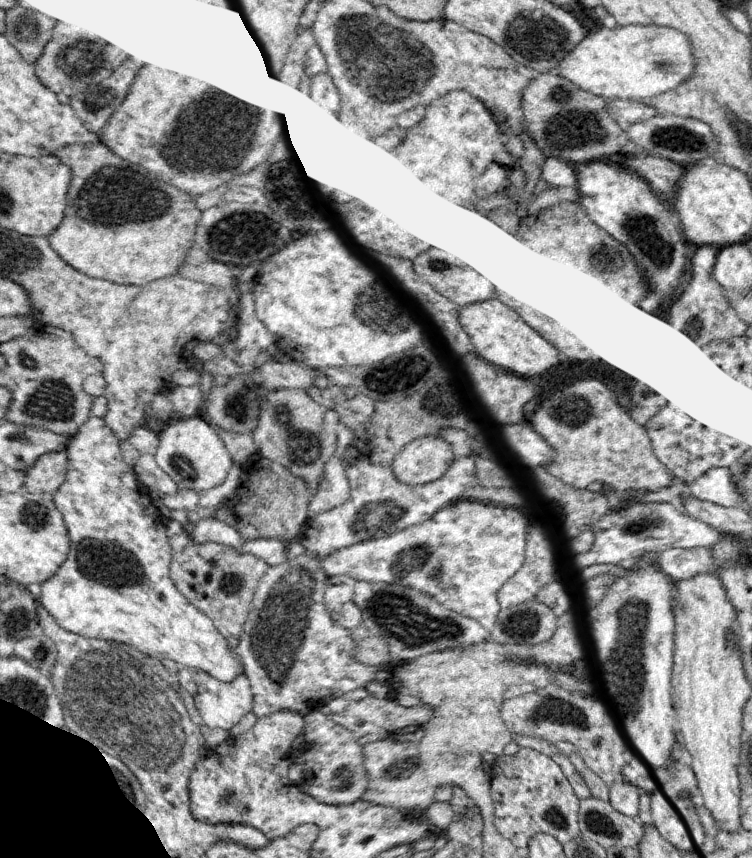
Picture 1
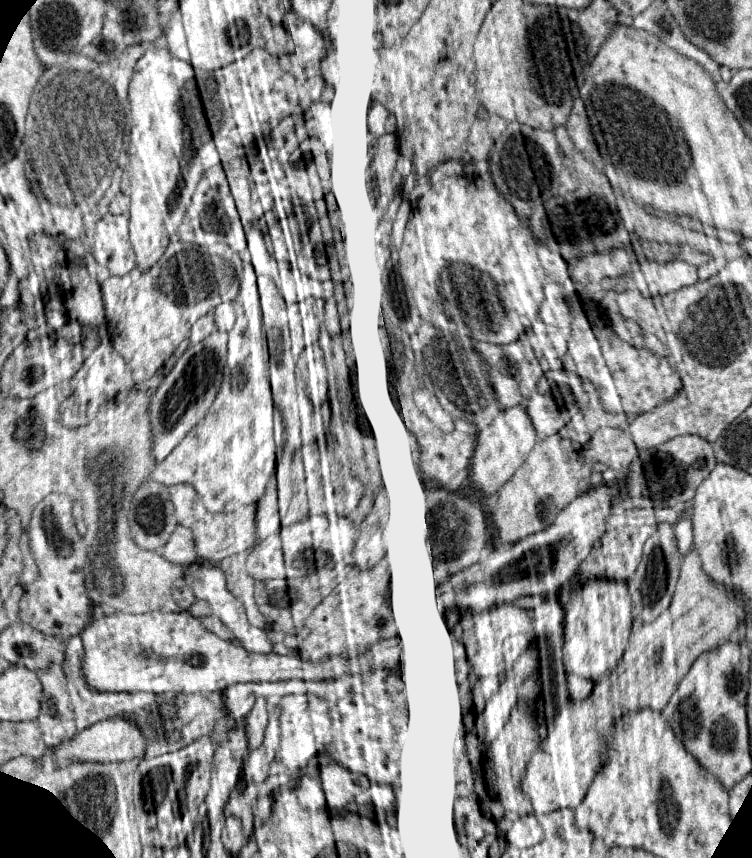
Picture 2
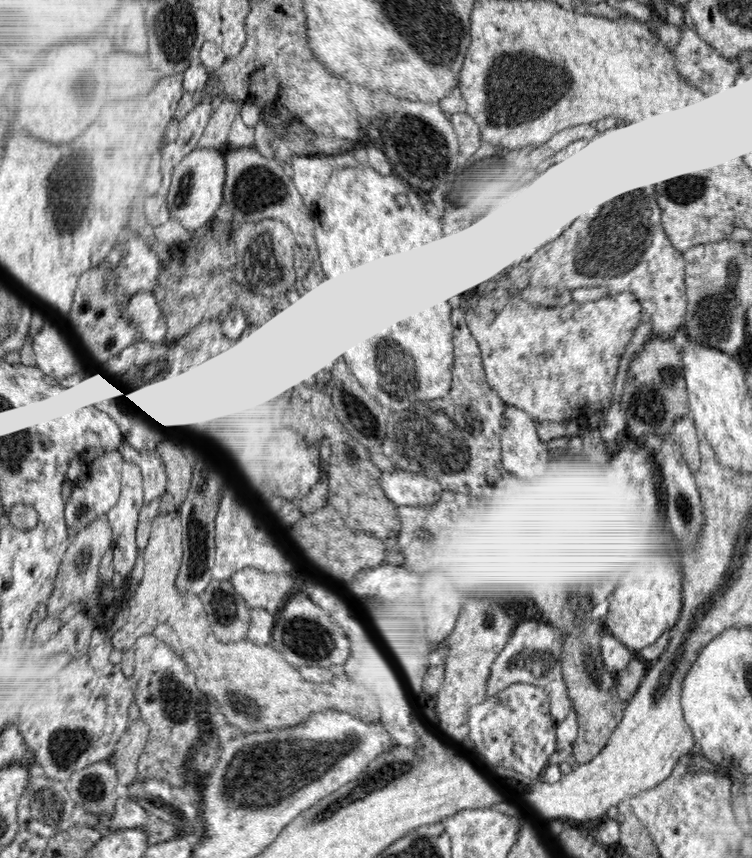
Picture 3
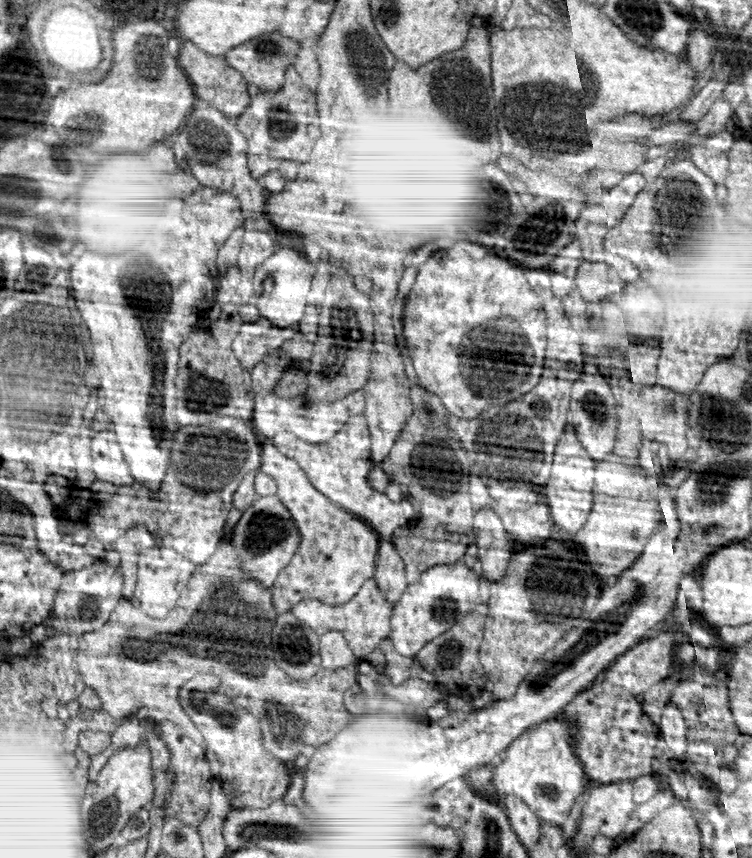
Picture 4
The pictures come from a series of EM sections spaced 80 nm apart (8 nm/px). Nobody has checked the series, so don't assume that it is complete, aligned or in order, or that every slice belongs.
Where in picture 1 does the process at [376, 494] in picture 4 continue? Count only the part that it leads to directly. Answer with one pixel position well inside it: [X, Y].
[295, 659]

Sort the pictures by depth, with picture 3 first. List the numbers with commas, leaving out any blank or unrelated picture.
3, 1, 2, 4

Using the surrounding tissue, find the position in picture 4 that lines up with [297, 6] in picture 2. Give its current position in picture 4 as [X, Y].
[206, 171]

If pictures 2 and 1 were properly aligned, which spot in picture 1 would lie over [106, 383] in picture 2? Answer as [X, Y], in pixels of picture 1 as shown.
[377, 700]

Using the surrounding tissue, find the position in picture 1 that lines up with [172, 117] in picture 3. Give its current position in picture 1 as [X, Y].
[114, 448]

